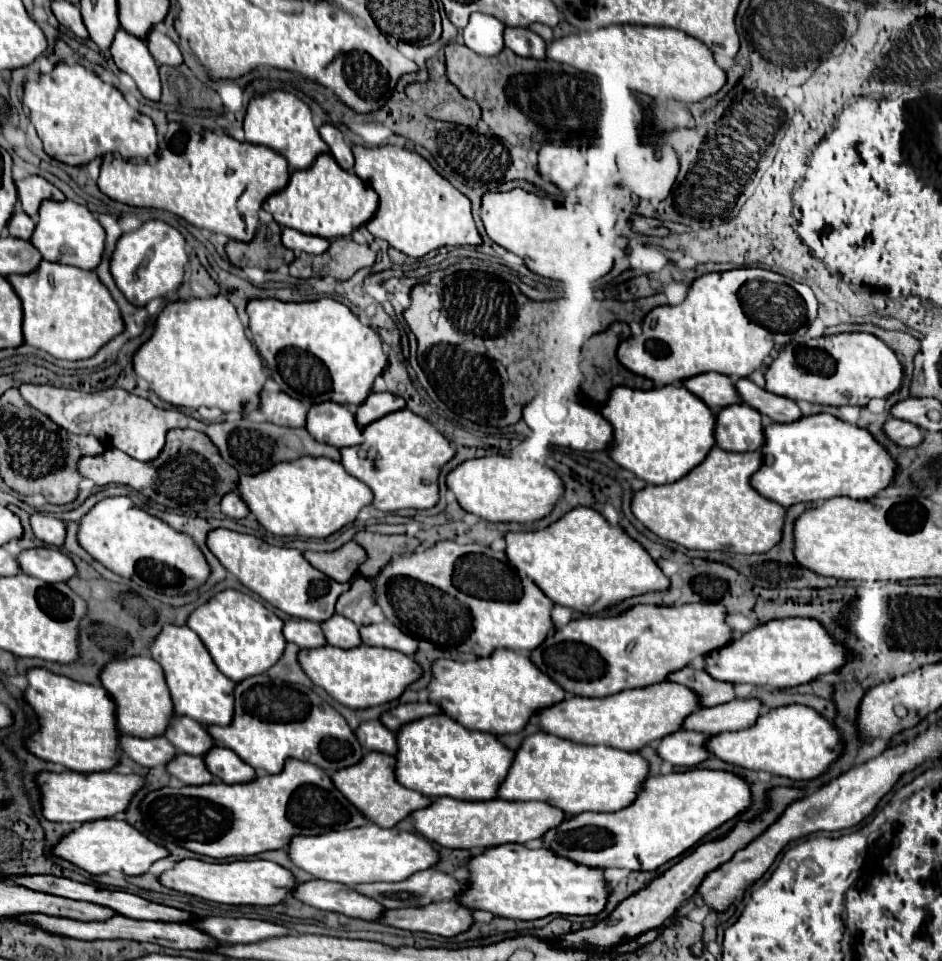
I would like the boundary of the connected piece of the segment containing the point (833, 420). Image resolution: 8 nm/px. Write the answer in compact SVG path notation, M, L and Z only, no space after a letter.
M832 414L804 416L802 420L796 420L792 424L770 424L768 428L764 428L764 434L764 464L752 476L752 486L768 500L774 500L786 508L798 502L820 502L834 496L848 496L852 500L872 500L894 482L896 460L888 454L888 450L880 442L876 442L868 430L846 424Z

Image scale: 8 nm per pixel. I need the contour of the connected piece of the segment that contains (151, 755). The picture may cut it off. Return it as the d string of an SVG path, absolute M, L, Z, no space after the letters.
M124 734L120 738L120 748L122 748L124 756L132 758L134 762L138 762L140 766L146 766L146 768L166 766L178 754L176 748L164 736L144 740L144 738Z

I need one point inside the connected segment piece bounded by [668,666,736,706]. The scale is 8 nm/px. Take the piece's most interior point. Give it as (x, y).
(712, 692)

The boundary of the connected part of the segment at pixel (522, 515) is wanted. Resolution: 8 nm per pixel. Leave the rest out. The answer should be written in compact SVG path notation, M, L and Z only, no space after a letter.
M484 456L466 460L448 474L446 484L466 512L488 522L542 520L552 512L554 504L564 494L564 484L552 468L512 456Z

